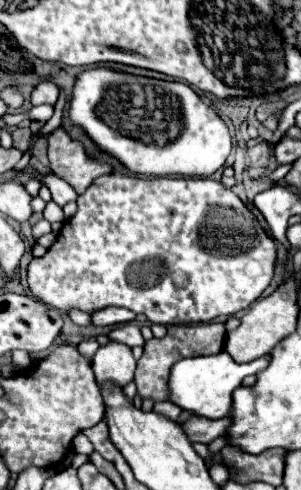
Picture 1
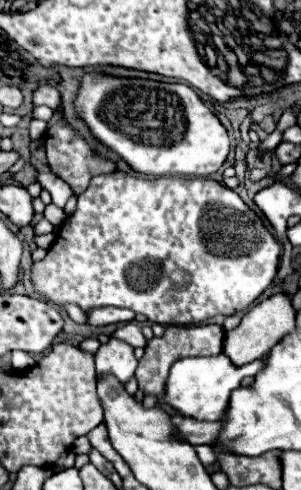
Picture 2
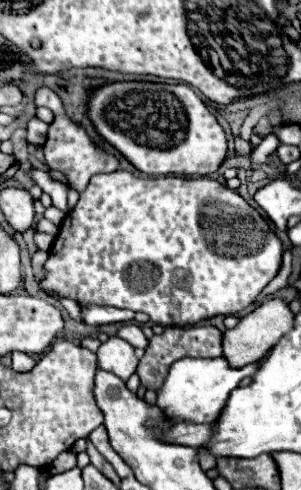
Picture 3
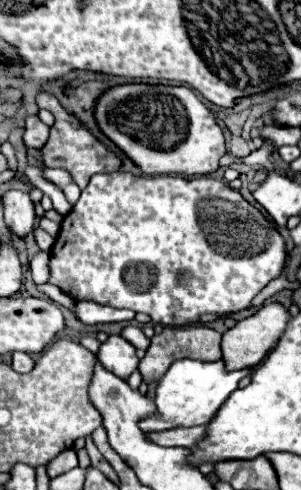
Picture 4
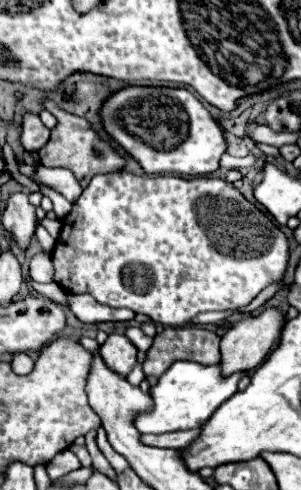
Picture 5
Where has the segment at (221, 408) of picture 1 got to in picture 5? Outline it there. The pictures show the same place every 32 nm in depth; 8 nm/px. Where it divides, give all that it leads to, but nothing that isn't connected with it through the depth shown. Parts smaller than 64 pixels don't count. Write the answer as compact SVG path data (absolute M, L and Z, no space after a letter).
M178 360L160 376L158 384L152 388L154 408L136 418L136 428L142 434L162 434L204 426L210 416L220 408L220 404L226 402L238 390L238 380L246 374L248 372L234 372L232 376L224 376L220 364L202 366L198 362Z

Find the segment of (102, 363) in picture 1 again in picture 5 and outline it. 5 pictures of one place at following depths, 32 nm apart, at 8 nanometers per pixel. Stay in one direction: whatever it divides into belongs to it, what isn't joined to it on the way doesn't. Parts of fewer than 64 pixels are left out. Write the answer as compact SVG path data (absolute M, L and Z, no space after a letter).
M110 334L108 340L100 346L98 354L102 356L104 364L120 376L128 376L138 362L136 346L122 334Z

